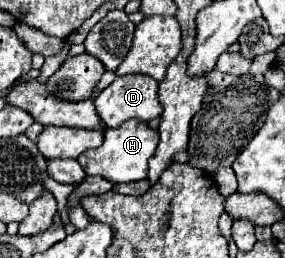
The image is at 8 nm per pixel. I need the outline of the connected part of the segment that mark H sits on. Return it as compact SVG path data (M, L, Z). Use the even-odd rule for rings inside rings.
M128 120L120 128L104 130L104 144L98 148L90 148L80 154L78 162L86 170L88 176L102 176L110 182L134 182L142 180L148 174L148 160L154 156L158 144L158 132L148 128L146 122Z

